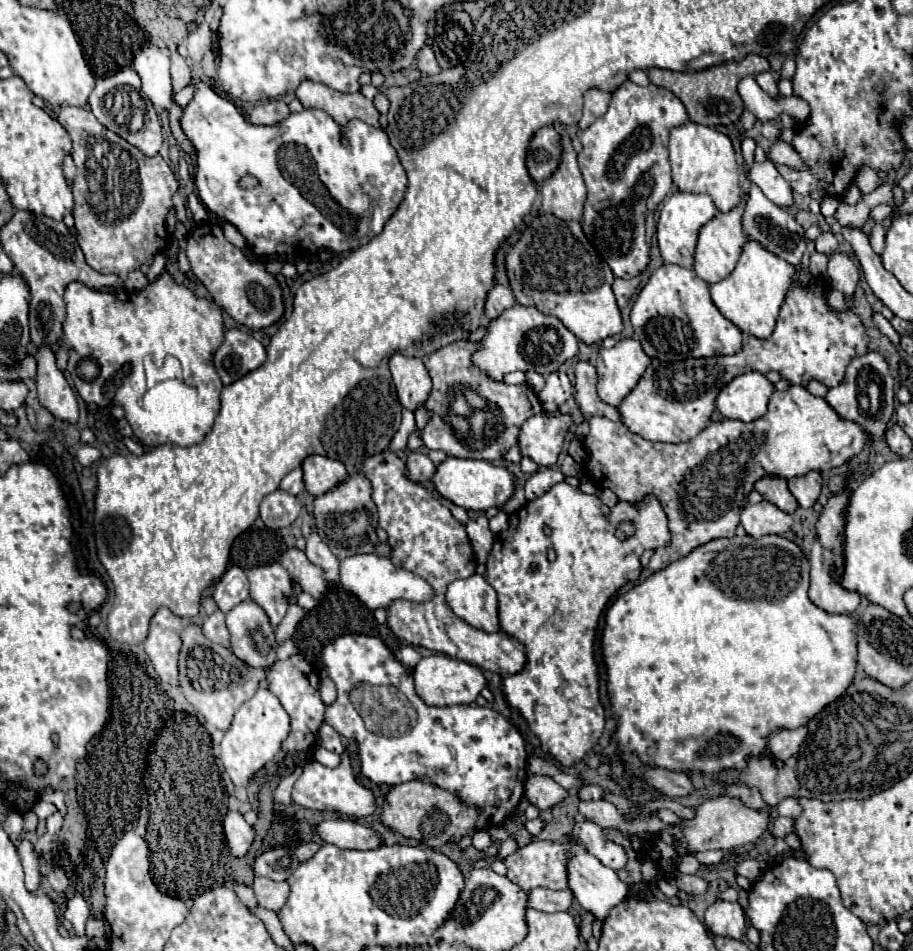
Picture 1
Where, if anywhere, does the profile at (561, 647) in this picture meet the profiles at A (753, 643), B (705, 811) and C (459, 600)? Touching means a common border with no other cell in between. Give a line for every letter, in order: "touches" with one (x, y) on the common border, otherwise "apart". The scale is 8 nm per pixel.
A: touches (606, 608)
B: apart
C: touches (496, 598)

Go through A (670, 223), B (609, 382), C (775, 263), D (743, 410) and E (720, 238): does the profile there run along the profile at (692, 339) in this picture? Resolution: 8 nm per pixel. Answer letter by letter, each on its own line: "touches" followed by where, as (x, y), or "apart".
A: touches (678, 265)
B: touches (641, 348)
C: touches (723, 314)
D: apart
E: touches (701, 277)

